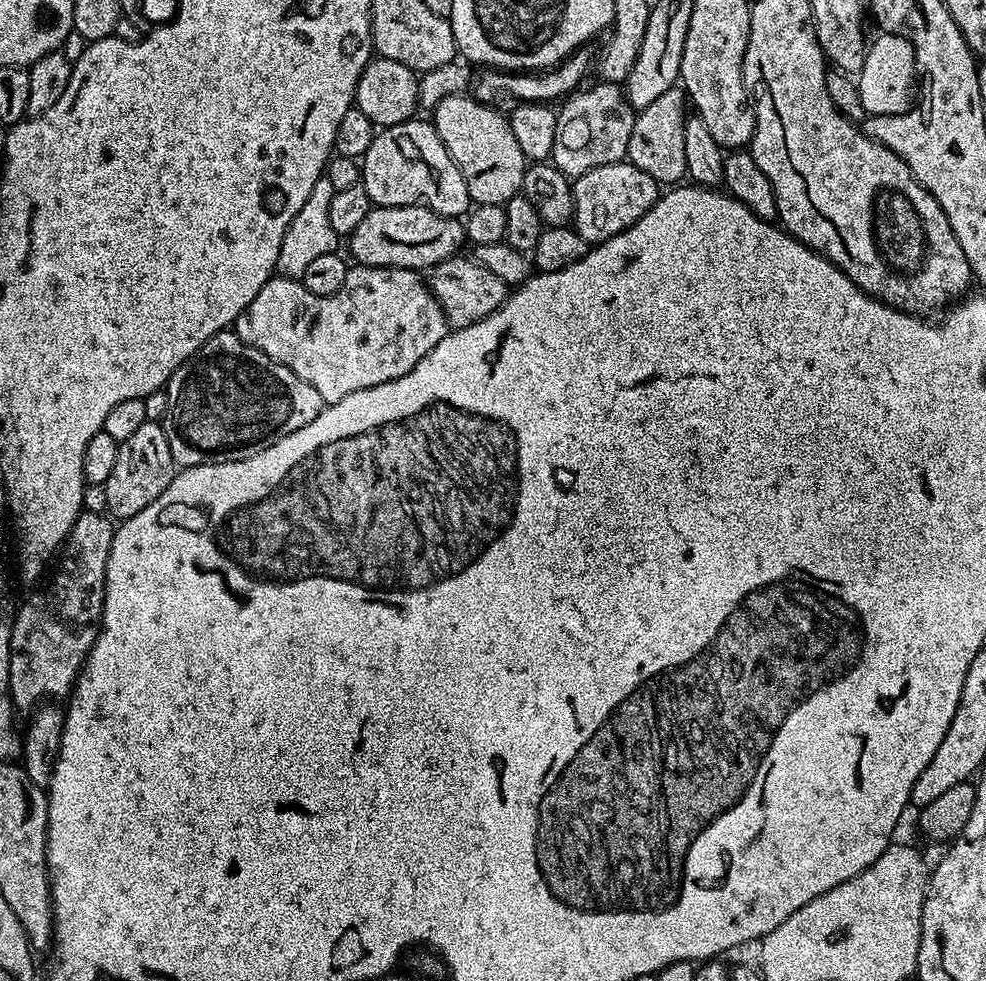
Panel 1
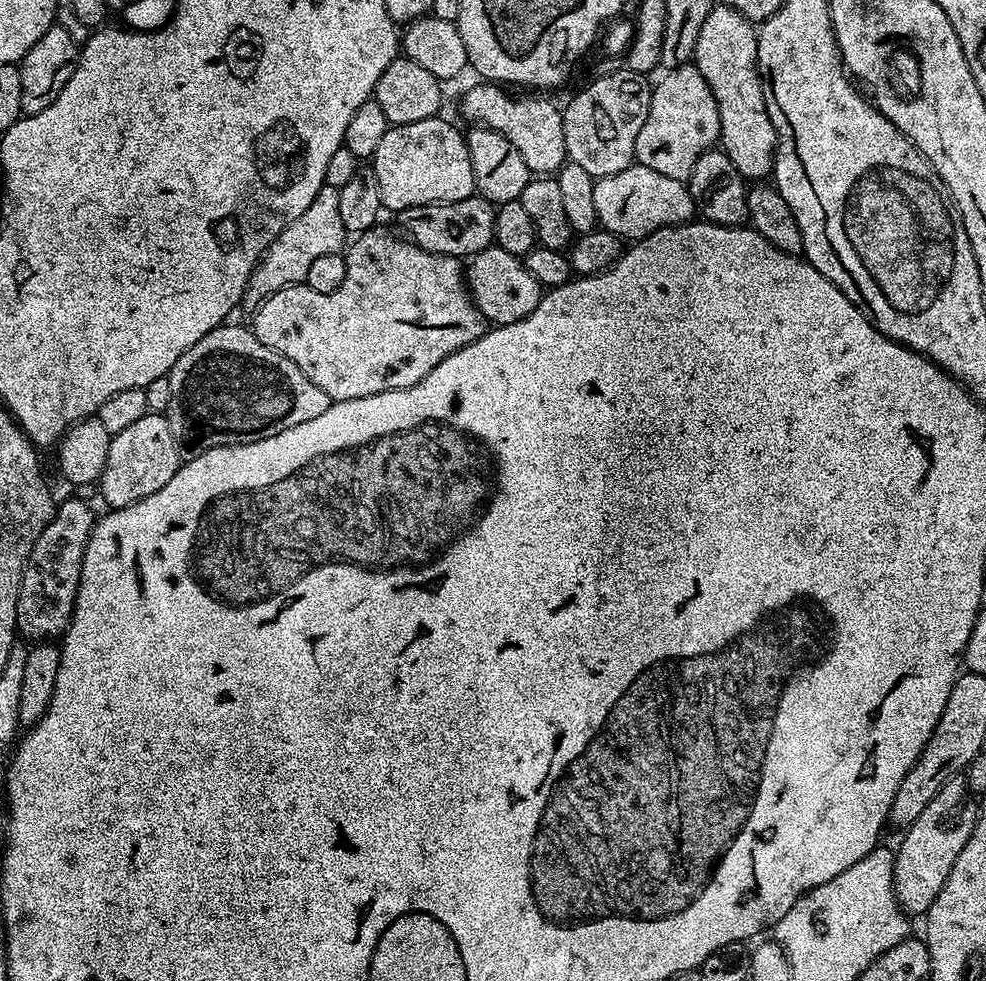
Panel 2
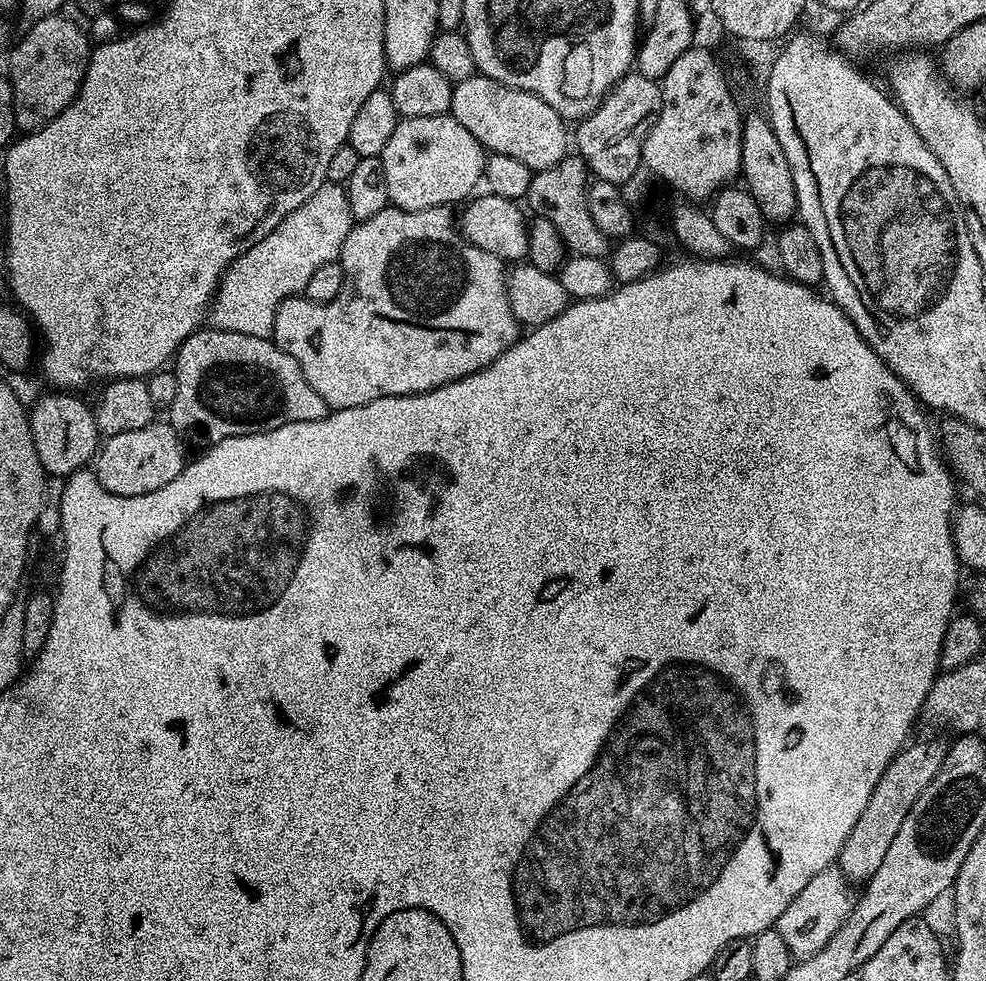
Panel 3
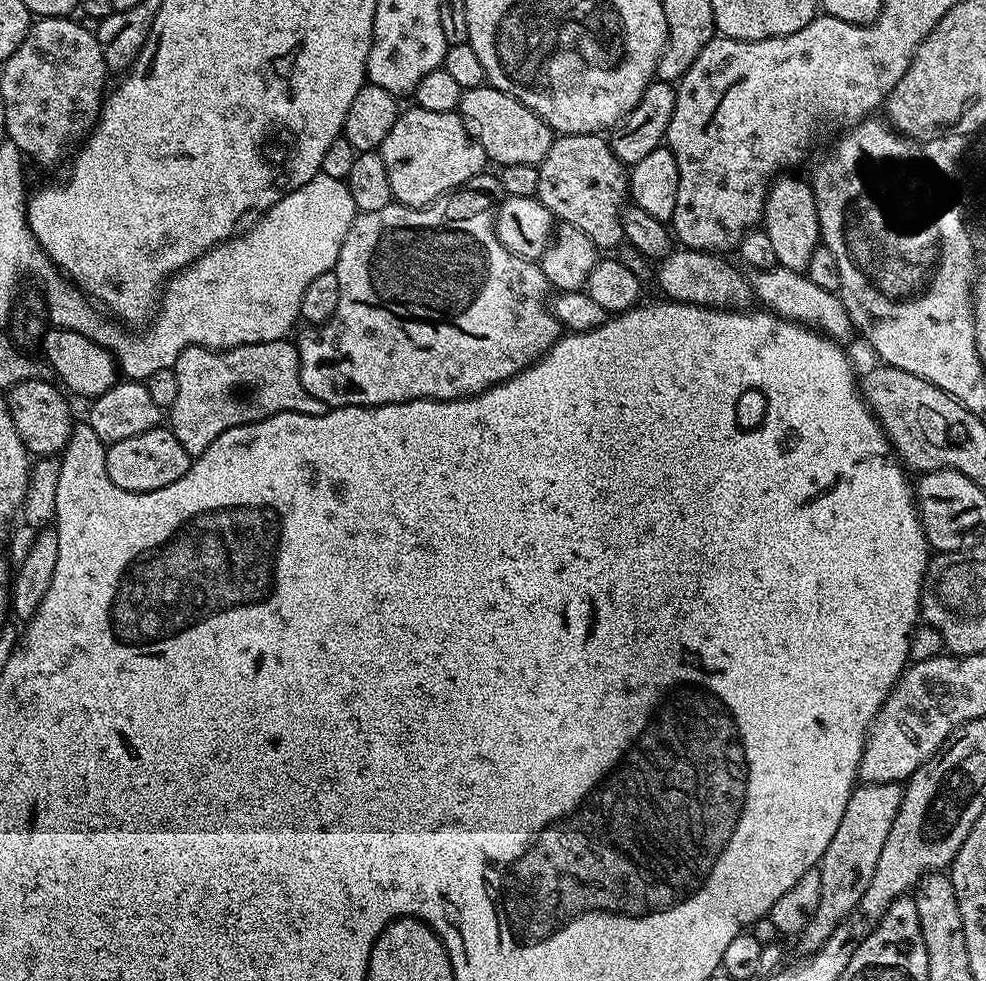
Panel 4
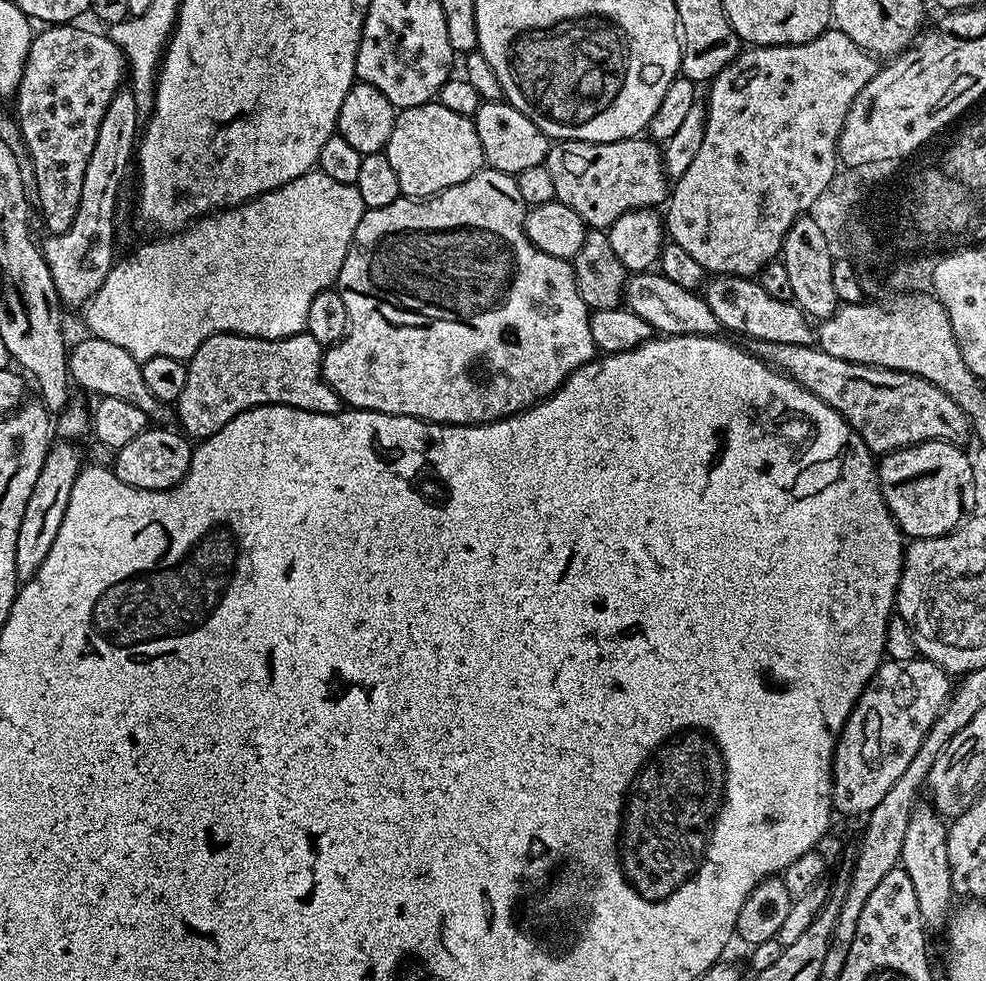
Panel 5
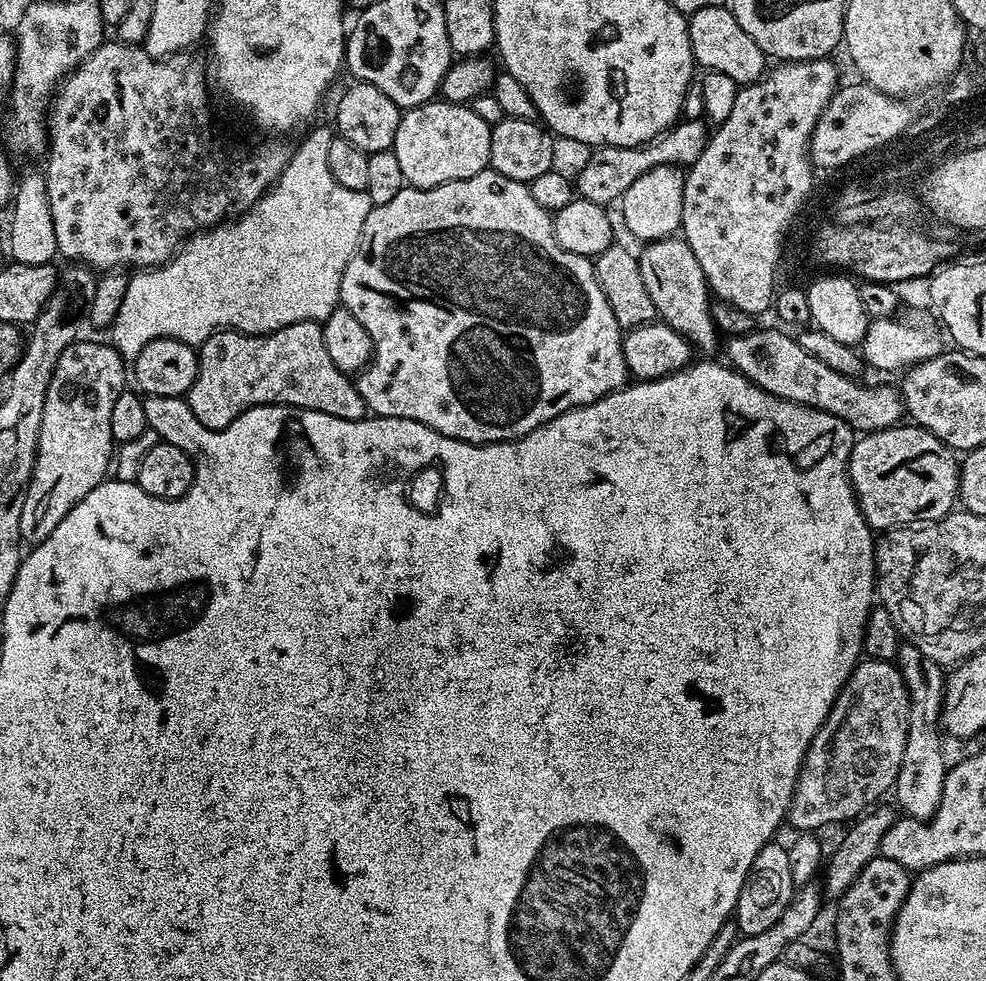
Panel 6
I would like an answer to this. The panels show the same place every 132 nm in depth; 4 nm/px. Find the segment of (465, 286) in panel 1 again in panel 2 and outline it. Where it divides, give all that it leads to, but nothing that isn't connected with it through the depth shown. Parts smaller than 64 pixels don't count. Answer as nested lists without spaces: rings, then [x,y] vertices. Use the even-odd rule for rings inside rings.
[[[495,246],[483,248],[467,261],[466,283],[477,310],[492,326],[513,324],[526,318],[538,306],[542,295],[542,285],[526,270],[523,259]]]

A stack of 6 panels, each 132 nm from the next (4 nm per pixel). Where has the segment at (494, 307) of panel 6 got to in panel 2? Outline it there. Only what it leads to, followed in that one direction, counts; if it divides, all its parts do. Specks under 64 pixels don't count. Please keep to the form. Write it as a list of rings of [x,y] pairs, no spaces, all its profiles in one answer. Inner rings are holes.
[[[377,226],[371,228],[369,232],[359,233],[353,239],[356,241],[353,244],[351,241],[347,245],[346,251],[343,253],[346,262],[346,278],[342,278],[342,286],[338,286],[338,290],[334,290],[334,294],[318,294],[318,290],[291,284],[289,288],[270,293],[261,304],[255,305],[253,312],[256,313],[252,316],[250,327],[252,333],[258,338],[258,342],[262,342],[262,346],[270,346],[270,350],[290,358],[290,362],[294,362],[294,366],[298,366],[298,370],[302,370],[302,374],[306,374],[306,378],[310,378],[310,382],[314,382],[314,386],[326,390],[329,401],[366,398],[374,394],[414,386],[418,382],[422,382],[422,378],[426,378],[426,374],[430,374],[430,370],[434,370],[434,366],[438,366],[438,362],[442,362],[450,354],[462,350],[462,346],[470,346],[470,342],[474,342],[486,331],[484,315],[477,310],[476,304],[468,292],[466,272],[461,261],[454,256],[443,256],[422,250],[403,235],[393,232],[387,232],[383,226]]]

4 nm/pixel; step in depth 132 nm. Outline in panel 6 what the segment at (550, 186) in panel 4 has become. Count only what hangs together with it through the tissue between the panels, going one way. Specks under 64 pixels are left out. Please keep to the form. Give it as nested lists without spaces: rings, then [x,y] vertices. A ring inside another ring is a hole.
[[[681,119],[673,124],[668,131],[663,132],[662,135],[655,136],[653,140],[640,144],[637,148],[597,147],[591,153],[586,166],[575,176],[575,191],[583,199],[595,204],[611,205],[611,200],[619,201],[624,191],[635,179],[642,174],[646,174],[654,167],[664,165],[691,166],[700,157],[702,150],[708,144],[709,135],[709,125],[703,119]]]

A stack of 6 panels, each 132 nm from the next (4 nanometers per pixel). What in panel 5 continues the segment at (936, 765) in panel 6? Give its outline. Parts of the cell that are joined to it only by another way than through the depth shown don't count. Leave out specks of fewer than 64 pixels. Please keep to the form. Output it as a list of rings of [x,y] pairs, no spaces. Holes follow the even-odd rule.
[[[931,803],[916,804],[908,816],[908,825],[904,828],[904,841],[900,844],[899,863],[910,874],[910,882],[914,882],[914,895],[918,898],[918,910],[922,910],[925,925],[943,925],[953,907],[954,893],[950,862],[946,854],[948,841],[948,824]]]

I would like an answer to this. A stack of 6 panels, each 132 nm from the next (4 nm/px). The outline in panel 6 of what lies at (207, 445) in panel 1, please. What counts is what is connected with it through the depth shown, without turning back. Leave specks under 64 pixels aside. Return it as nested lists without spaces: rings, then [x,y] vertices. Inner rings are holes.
[[[317,321],[294,322],[294,326],[286,326],[277,332],[269,332],[266,336],[246,336],[242,332],[221,330],[215,332],[198,348],[198,374],[186,394],[190,410],[194,410],[194,418],[207,428],[225,428],[234,422],[246,410],[257,408],[263,404],[286,404],[290,408],[318,410],[322,414],[330,414],[343,420],[365,419],[366,409],[362,402],[362,394],[358,394],[355,383],[349,373],[340,372],[338,366],[330,359],[326,351],[326,342],[322,342],[322,327]]]

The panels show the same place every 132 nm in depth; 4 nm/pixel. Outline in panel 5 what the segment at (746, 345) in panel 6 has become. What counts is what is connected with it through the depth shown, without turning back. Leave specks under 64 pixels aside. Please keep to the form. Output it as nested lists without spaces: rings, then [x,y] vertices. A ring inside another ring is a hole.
[[[647,270],[629,275],[628,285],[624,287],[623,303],[628,311],[638,314],[638,318],[646,318],[646,322],[652,329],[666,336],[715,336],[721,331],[718,318],[714,318],[703,295],[690,289],[683,289],[682,286],[666,278],[659,270]],[[754,340],[751,341],[750,351],[765,364],[789,376],[791,380],[798,382],[806,390],[810,390],[810,394],[822,398],[822,402],[826,402],[827,408],[832,409],[833,413],[856,433],[865,448],[873,454],[897,452],[900,448],[908,448],[911,444],[921,444],[927,440],[964,442],[960,440],[970,436],[970,425],[965,412],[938,386],[926,382],[920,376],[869,364],[846,362],[842,358],[834,358],[834,354],[826,354],[819,346],[812,344],[782,346],[778,342]]]

